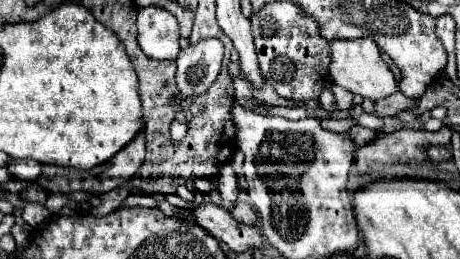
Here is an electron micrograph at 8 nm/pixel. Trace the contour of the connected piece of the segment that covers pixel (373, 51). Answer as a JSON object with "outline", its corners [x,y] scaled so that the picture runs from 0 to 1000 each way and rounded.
{"outline":[[[785,147],[785,154],[720,154],[720,301],[733,332],[754,340],[767,363],[780,363],[802,386],[824,386],[841,378],[863,355],[863,317],[846,255],[833,239],[828,201],[820,170],[807,147]]]}

